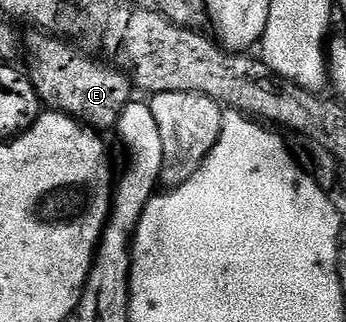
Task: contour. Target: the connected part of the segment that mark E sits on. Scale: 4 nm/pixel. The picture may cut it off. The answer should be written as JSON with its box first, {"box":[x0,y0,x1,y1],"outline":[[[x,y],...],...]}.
{"box":[27,32,131,132],"outline":[[[33,32],[29,38],[29,66],[27,73],[33,79],[33,87],[46,107],[56,107],[60,113],[76,118],[78,122],[97,132],[105,132],[108,128],[116,127],[123,108],[131,101],[131,78],[128,73],[122,72],[88,53],[82,52],[76,45],[68,46],[68,41],[57,36],[46,36],[41,32]]]}

